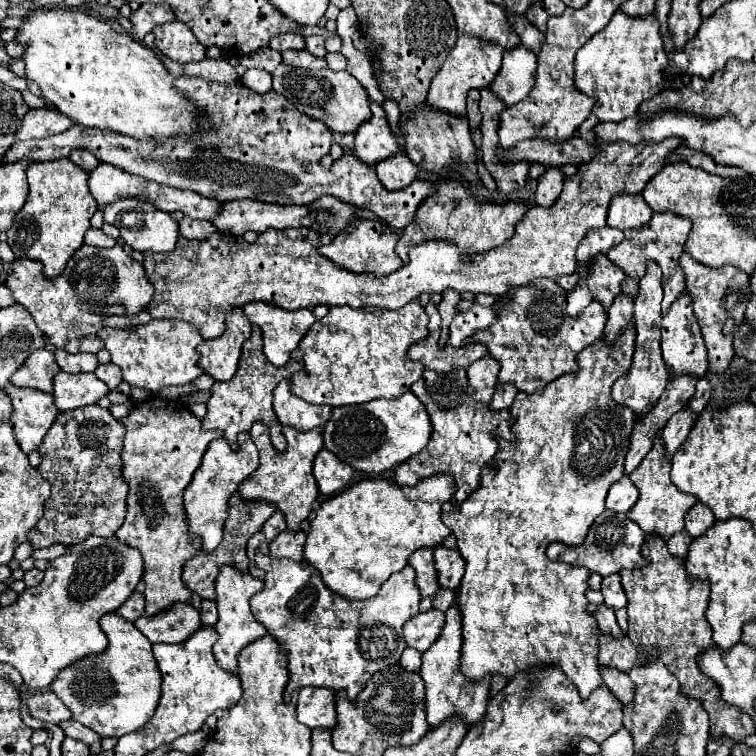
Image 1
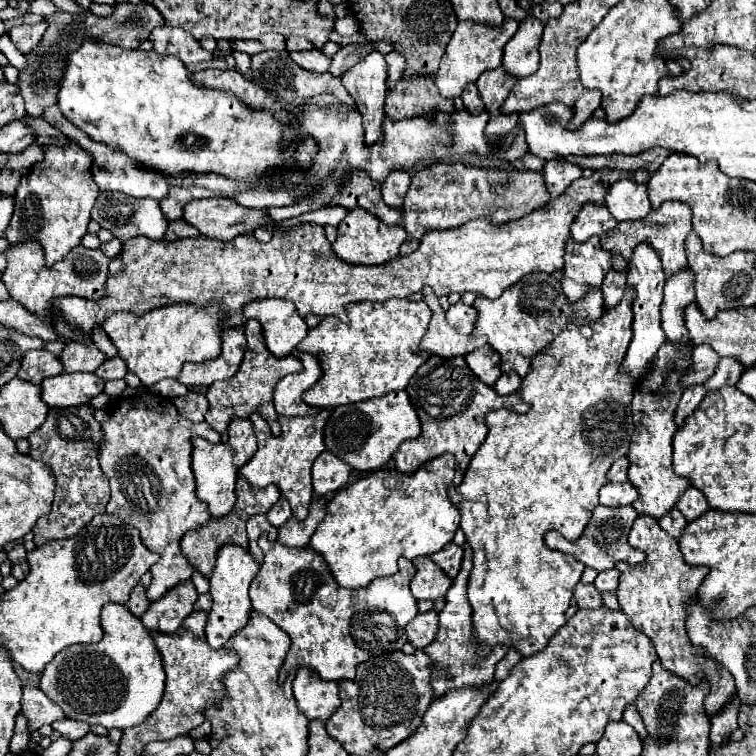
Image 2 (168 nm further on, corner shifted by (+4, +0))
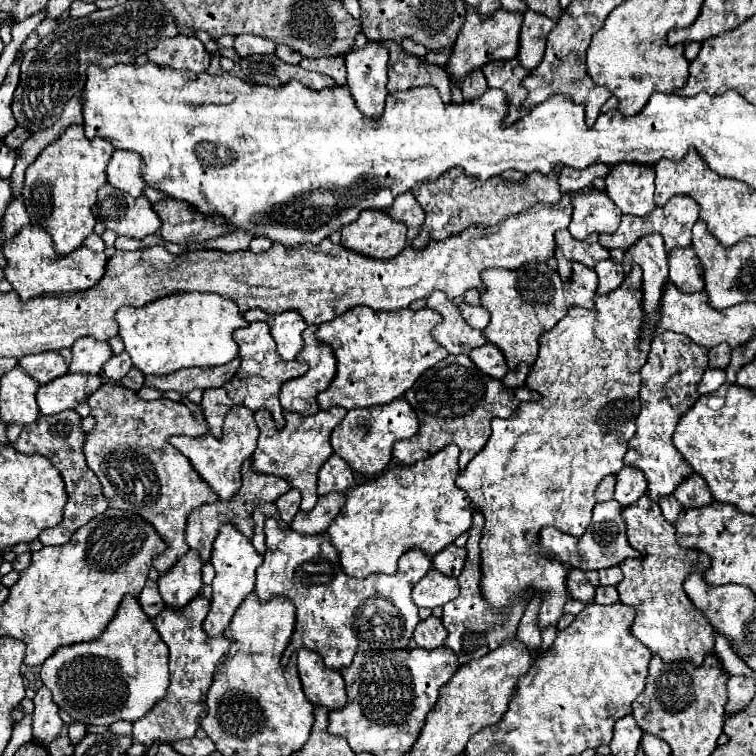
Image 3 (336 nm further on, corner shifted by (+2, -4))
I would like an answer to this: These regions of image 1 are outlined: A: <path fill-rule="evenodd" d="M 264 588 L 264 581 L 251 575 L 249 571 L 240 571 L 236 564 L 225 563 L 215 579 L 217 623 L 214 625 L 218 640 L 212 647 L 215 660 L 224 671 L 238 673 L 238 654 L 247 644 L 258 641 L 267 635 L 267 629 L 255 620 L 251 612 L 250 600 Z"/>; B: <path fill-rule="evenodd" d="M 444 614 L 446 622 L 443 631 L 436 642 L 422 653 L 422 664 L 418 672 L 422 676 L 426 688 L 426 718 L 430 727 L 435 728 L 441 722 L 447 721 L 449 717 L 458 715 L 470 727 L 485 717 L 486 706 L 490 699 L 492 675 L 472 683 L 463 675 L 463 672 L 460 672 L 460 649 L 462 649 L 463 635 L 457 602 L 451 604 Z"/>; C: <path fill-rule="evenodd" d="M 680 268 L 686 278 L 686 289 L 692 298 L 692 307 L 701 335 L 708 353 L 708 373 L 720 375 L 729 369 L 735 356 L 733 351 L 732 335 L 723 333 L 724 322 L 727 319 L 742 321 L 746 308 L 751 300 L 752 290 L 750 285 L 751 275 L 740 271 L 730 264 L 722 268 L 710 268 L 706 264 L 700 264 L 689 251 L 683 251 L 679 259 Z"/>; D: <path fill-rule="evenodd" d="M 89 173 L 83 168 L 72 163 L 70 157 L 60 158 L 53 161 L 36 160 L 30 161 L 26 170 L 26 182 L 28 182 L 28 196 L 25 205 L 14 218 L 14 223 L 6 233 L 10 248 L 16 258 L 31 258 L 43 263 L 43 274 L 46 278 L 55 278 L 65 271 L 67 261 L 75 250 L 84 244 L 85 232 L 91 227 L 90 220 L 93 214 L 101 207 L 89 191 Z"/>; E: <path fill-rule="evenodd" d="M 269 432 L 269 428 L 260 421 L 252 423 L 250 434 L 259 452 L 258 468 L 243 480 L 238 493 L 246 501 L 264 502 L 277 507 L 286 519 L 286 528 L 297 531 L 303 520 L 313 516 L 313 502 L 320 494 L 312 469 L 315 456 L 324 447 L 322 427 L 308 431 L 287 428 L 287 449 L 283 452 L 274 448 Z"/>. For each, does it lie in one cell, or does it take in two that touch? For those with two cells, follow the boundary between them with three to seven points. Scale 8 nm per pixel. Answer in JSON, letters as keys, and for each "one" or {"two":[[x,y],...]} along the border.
{"A":"one","B":"one","C":"one","D":"one","E":"one"}

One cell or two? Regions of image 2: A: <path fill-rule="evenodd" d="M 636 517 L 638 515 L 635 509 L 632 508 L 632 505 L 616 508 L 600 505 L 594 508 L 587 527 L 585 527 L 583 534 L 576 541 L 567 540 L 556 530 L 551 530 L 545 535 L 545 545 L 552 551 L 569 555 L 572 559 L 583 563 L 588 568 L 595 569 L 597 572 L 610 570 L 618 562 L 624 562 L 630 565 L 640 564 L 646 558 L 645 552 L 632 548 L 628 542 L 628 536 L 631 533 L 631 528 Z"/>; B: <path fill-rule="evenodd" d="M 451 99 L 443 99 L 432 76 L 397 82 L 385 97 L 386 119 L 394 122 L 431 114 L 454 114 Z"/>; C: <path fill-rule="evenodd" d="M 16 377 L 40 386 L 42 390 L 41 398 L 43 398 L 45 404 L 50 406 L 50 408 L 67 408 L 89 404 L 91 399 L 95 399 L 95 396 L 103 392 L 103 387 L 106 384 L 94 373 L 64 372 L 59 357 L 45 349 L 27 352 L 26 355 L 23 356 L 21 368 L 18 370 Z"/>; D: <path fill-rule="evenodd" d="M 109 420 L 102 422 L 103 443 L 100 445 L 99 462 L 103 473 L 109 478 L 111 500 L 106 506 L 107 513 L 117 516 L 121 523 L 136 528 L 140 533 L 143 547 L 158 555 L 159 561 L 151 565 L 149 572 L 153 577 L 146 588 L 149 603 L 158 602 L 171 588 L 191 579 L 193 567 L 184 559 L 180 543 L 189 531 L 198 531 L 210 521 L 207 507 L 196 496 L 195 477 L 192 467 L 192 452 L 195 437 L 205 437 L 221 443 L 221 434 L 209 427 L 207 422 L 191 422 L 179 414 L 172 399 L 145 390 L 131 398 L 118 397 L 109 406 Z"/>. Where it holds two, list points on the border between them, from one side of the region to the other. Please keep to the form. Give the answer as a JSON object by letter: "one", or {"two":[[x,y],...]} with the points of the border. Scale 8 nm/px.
{"A":"one","B":"one","C":{"two":[[63,372],[46,377],[40,385]]},"D":"one"}

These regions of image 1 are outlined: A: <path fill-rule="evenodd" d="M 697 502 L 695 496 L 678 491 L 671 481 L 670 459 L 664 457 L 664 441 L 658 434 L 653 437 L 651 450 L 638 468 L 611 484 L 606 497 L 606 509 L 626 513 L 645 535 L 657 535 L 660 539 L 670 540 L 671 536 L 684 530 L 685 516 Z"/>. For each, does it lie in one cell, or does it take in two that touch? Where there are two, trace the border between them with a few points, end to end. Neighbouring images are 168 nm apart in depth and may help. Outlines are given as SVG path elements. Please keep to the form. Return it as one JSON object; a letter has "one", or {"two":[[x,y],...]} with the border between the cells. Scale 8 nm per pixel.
{"A":{"two":[[629,476],[628,478],[638,492],[638,497],[626,513]]}}

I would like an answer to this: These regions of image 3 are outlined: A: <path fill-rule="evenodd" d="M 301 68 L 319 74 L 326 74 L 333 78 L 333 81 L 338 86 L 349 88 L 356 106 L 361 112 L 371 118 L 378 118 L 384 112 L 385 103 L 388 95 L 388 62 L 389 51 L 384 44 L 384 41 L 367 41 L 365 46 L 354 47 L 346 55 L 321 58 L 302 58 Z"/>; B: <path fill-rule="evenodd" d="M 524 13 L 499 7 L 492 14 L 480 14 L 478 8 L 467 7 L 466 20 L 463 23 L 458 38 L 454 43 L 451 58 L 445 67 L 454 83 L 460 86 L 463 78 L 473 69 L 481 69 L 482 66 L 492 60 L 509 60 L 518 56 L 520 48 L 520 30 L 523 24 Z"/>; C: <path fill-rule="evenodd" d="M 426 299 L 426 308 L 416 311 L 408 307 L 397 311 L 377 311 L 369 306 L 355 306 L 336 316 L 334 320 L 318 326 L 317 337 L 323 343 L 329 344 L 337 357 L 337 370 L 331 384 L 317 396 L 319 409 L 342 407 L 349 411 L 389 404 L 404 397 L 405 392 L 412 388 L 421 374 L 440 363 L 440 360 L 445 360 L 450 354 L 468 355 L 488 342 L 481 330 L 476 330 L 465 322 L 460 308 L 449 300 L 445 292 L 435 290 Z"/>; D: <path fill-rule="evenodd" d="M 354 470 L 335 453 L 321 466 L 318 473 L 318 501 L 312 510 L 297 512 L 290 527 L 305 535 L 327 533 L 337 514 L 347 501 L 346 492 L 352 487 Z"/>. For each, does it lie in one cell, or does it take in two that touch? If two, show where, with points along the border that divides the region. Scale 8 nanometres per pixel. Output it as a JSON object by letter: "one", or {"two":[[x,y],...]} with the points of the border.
{"A":{"two":[[344,55],[346,72],[344,85]]},"B":"one","C":{"two":[[426,308],[434,309],[442,318],[433,330],[432,335],[450,353]]},"D":{"two":[[345,493],[337,491],[318,495]]}}

